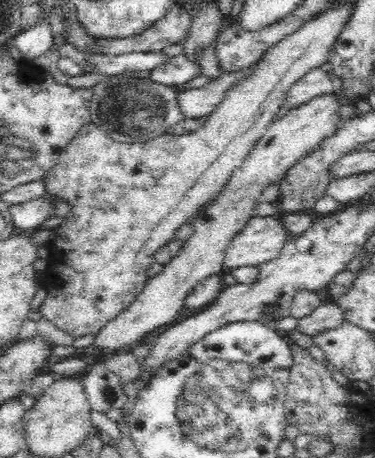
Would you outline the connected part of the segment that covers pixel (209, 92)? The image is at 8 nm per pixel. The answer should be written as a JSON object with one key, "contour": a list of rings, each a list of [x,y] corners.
{"contour":[[[254,63],[234,74],[223,73],[220,78],[206,83],[203,87],[178,92],[178,105],[184,118],[205,119],[222,102],[228,89],[254,74],[258,66],[258,63]]]}

